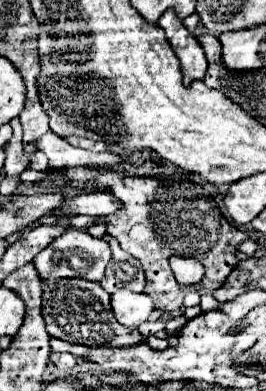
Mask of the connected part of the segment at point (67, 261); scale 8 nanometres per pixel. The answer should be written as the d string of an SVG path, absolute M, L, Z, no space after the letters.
M69 228L61 236L57 236L43 252L39 252L33 260L33 266L41 280L53 284L57 278L85 278L91 282L99 282L105 274L105 266L111 260L111 250L105 240L97 240L85 230Z

